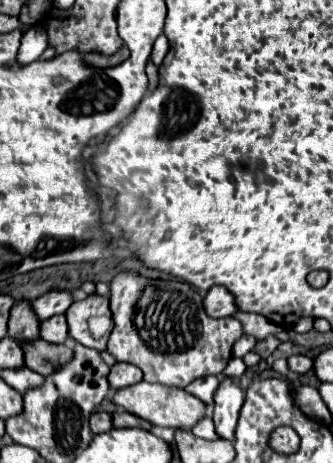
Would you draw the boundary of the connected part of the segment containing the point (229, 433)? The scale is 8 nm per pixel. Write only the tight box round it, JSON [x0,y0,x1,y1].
[214,378,244,442]

